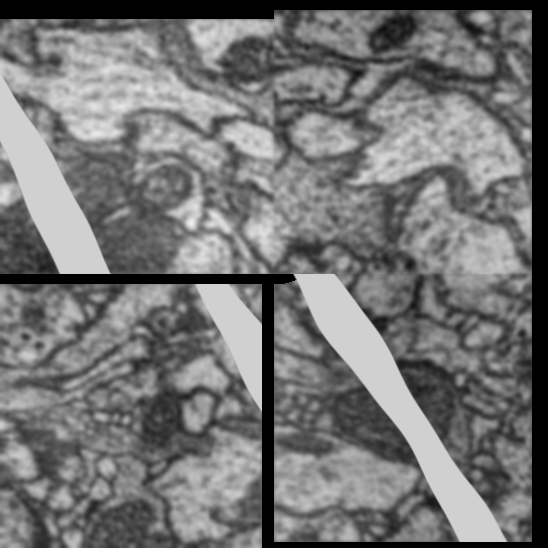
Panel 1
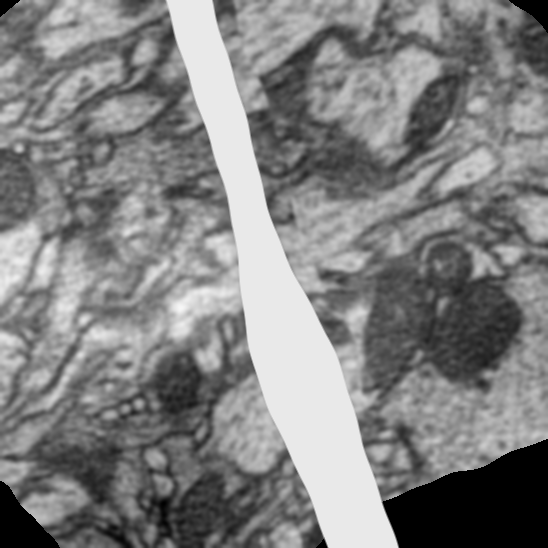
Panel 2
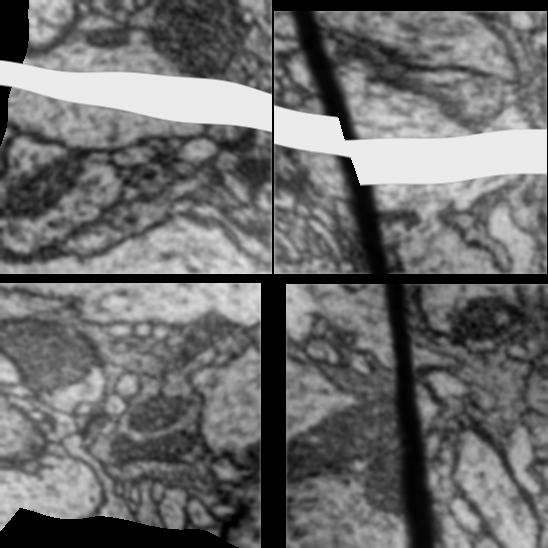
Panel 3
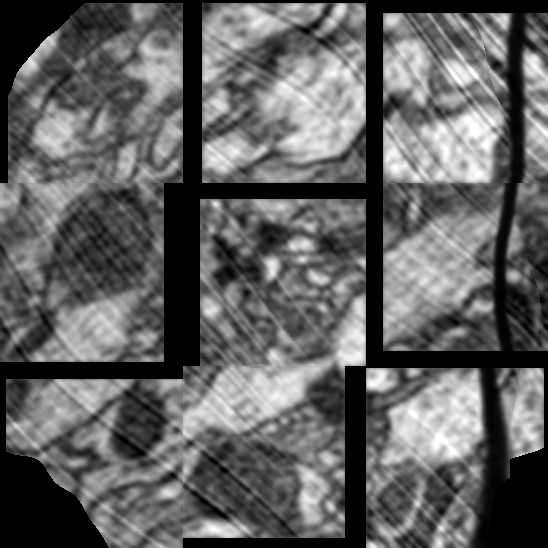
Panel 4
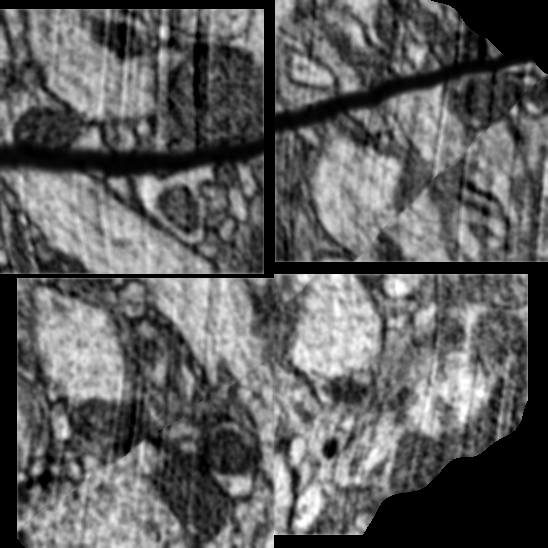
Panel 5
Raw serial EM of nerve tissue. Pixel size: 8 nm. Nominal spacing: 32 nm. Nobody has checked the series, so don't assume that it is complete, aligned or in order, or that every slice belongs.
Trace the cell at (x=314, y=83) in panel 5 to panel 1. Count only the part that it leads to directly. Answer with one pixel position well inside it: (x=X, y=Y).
(x=483, y=335)

